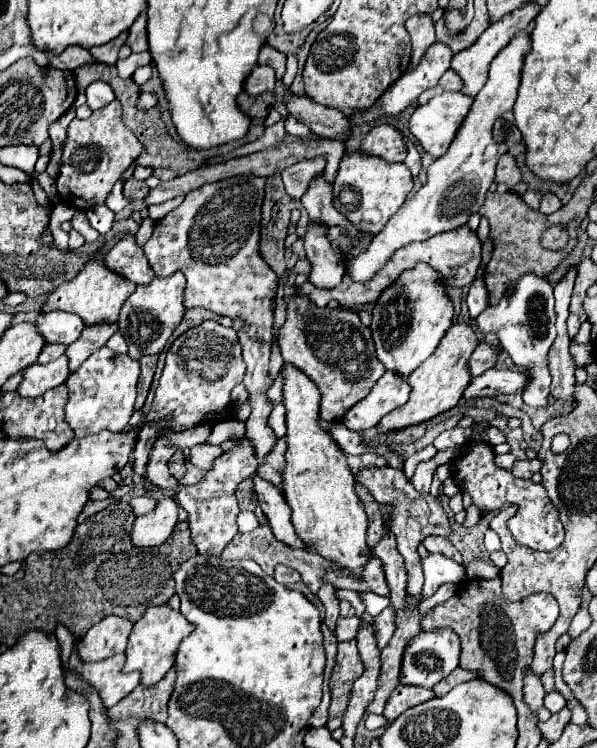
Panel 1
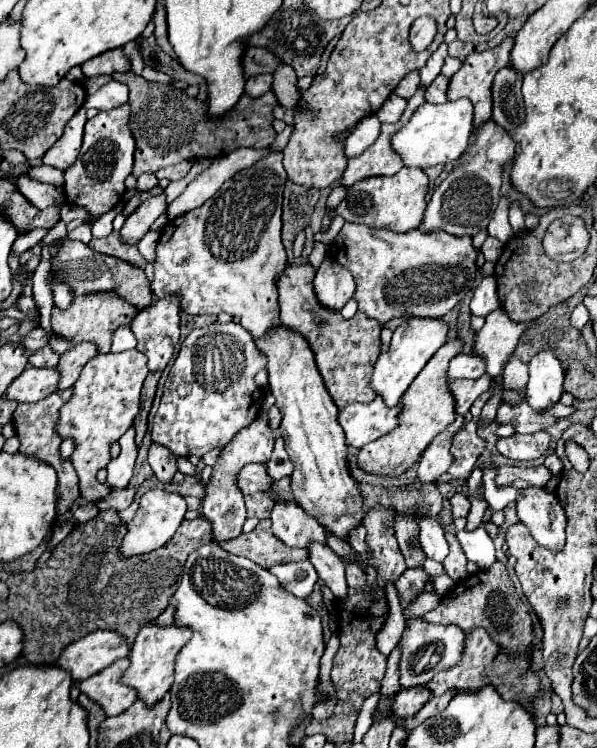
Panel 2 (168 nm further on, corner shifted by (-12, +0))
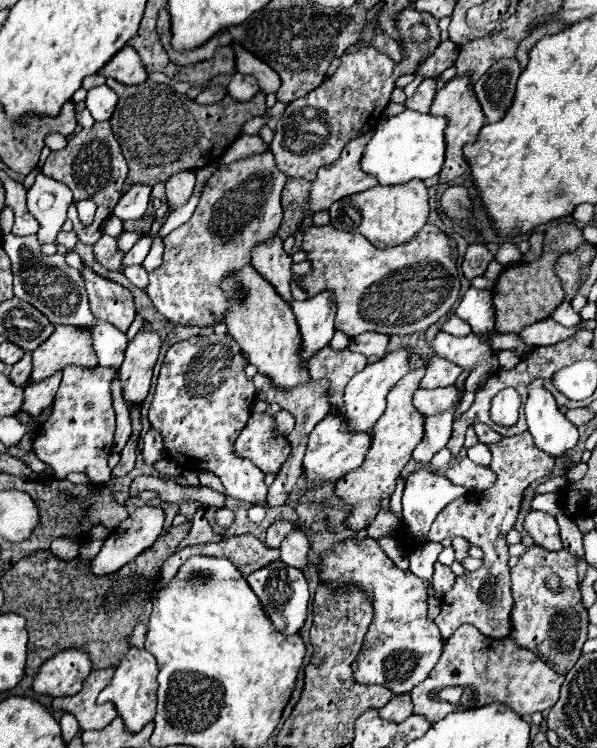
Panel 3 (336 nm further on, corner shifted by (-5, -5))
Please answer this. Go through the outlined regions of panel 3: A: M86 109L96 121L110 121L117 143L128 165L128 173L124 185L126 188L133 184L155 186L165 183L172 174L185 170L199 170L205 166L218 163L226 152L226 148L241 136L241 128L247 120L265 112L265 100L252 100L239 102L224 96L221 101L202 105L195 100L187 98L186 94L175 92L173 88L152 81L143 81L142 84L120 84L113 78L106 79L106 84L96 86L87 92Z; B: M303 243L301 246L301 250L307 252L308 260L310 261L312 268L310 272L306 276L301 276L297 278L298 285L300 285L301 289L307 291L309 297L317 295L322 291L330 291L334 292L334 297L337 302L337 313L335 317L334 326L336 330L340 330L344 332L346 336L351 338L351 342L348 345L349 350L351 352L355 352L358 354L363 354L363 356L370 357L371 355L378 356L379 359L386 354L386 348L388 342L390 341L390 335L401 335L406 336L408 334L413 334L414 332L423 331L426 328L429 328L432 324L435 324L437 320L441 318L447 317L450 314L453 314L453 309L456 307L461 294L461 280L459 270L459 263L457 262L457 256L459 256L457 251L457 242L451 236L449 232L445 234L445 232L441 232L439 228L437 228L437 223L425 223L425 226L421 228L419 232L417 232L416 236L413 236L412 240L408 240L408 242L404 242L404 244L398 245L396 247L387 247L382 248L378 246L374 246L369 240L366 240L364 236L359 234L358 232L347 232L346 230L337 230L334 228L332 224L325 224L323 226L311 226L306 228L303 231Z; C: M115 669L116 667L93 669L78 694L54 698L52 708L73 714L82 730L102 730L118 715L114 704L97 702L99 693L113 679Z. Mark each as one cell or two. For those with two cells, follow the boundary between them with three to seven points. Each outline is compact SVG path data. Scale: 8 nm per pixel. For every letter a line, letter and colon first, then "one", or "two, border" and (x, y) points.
A: two, border (106, 82), (117, 96), (116, 106), (110, 116), (110, 120)
B: two, border (389, 335), (376, 331), (365, 331), (351, 339)
C: one

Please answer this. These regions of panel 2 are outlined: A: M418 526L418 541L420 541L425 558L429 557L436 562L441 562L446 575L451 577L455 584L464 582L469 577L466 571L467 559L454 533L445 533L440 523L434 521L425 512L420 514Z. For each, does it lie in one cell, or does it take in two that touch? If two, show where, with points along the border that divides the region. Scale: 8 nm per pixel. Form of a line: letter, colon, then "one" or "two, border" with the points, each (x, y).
A: two, border (445, 533), (444, 538), (448, 543), (448, 552), (441, 562)

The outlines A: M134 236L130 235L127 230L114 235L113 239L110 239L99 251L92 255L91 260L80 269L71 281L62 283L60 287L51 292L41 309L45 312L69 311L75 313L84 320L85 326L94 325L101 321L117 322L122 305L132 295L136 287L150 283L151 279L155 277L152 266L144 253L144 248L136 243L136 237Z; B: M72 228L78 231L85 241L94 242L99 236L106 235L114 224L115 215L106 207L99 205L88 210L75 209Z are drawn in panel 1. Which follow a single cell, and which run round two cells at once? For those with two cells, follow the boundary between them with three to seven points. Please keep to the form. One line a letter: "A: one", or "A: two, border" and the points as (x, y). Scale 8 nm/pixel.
A: two, border (127, 232), (111, 247), (104, 259), (110, 268), (131, 280), (136, 286)
B: two, border (86, 210), (85, 214), (89, 224), (99, 235)

